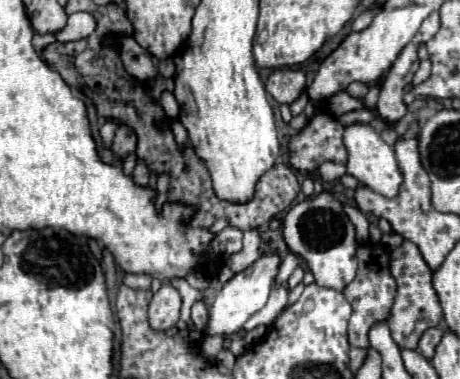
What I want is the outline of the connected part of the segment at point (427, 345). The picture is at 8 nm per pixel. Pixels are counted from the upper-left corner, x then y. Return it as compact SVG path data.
M442 327L426 329L426 333L424 333L422 339L420 339L420 347L418 347L418 351L420 351L426 359L432 359L434 349L436 349L436 345L440 343L440 339L442 339Z

